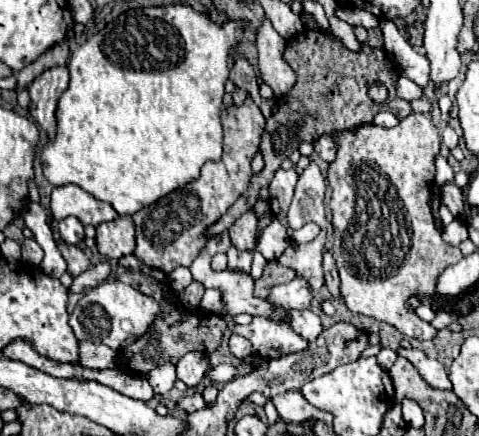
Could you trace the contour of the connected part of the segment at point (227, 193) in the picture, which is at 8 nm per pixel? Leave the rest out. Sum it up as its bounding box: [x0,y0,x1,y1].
[132,97,266,273]

